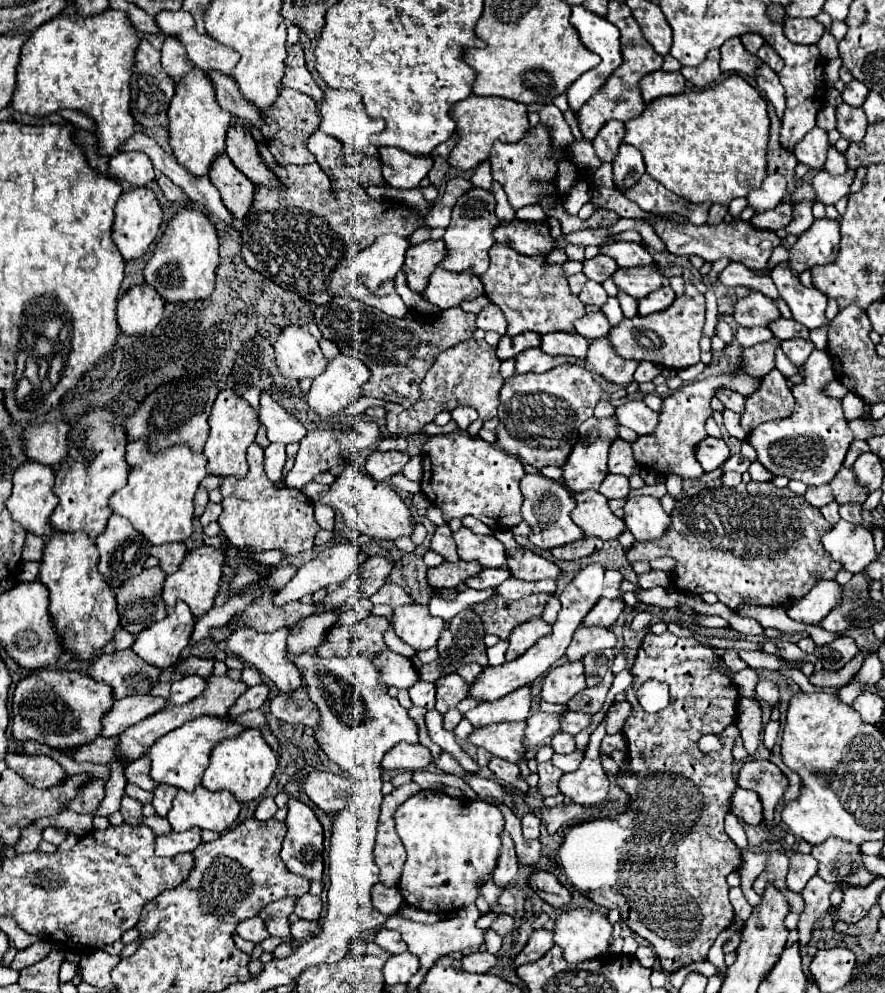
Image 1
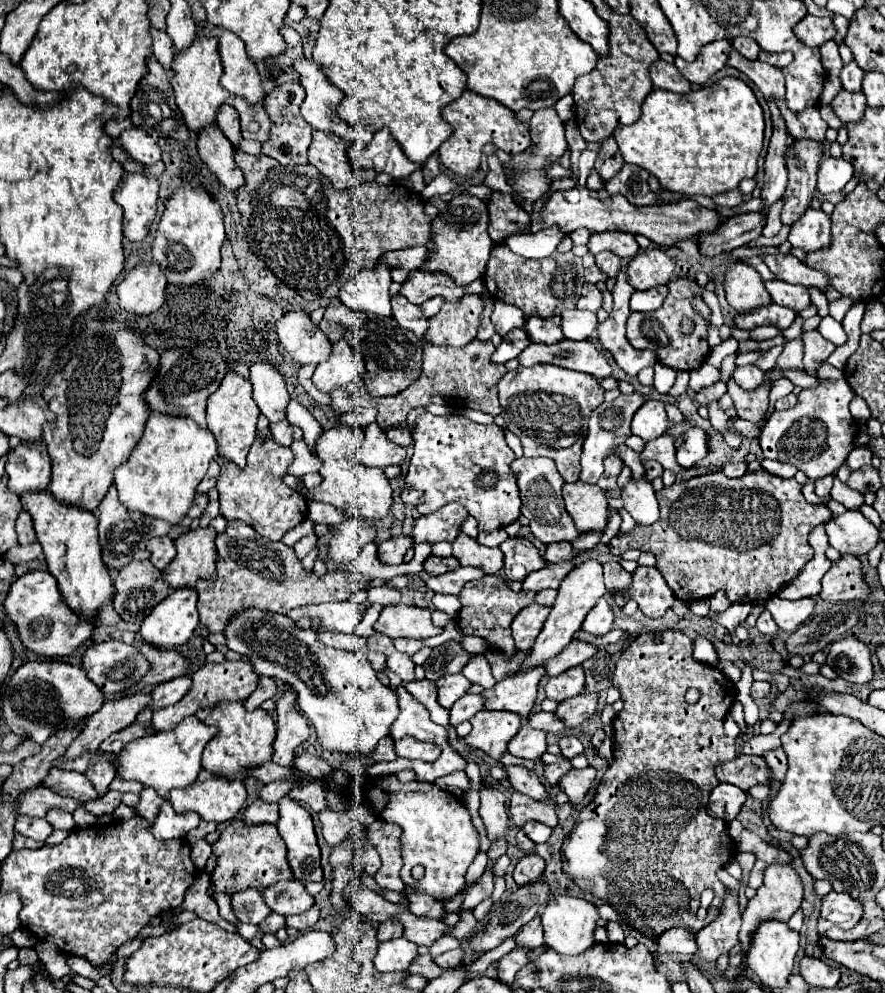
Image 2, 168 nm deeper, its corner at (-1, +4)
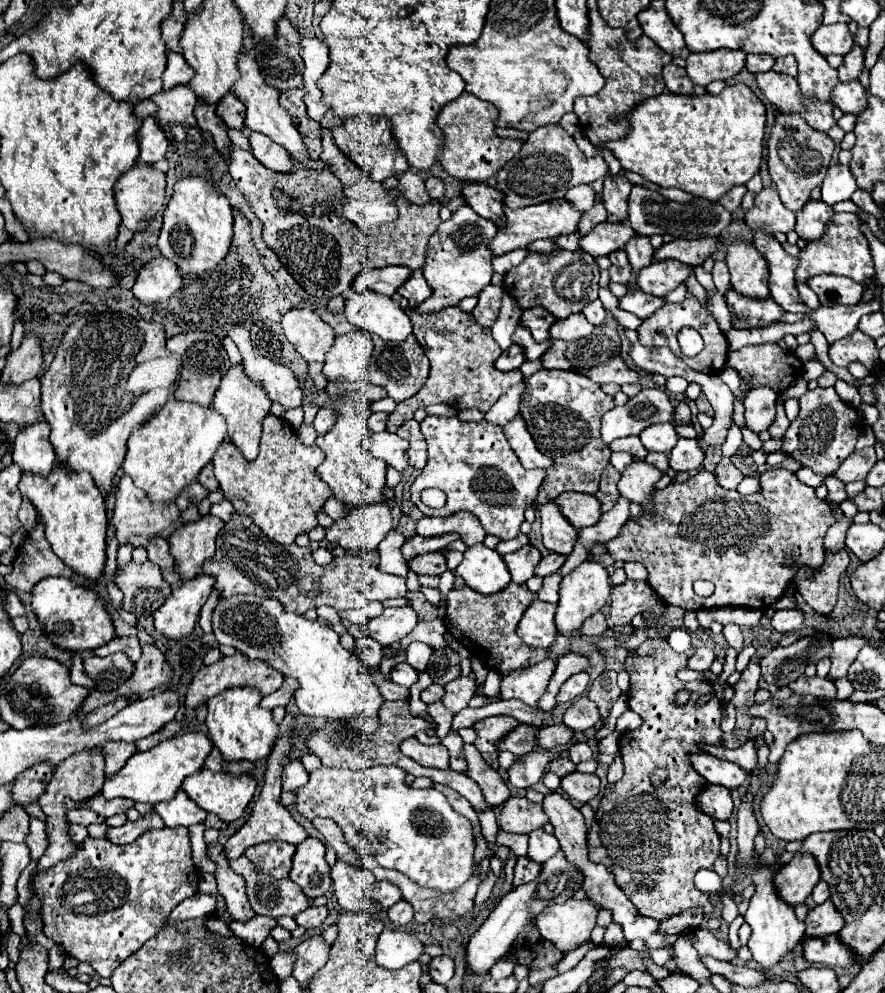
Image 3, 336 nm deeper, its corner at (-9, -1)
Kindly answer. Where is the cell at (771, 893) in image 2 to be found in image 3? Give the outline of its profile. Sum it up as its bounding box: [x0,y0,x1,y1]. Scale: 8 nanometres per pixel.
[777,852,821,906]

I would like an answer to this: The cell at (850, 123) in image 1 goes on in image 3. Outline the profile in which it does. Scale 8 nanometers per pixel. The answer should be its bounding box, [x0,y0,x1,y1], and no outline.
[831,80,867,114]

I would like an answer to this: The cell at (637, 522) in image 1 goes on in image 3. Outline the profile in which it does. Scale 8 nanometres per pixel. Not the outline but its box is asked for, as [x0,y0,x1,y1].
[619,460,661,510]

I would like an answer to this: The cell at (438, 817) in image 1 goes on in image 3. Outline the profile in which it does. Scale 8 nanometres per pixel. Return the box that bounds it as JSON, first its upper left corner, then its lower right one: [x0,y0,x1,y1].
[293,766,475,892]

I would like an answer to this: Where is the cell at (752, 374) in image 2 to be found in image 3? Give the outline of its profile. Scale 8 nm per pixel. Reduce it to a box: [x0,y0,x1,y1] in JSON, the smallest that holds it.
[745,388,777,434]

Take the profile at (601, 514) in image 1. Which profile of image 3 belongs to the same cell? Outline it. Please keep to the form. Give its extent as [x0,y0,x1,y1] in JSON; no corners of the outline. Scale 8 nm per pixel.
[557,492,601,528]

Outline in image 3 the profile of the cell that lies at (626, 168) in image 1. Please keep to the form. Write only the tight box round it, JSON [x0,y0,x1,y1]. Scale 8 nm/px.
[629,186,731,238]

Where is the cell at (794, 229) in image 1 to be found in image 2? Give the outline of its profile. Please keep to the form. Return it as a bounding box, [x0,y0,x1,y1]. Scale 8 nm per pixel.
[781,143,823,225]

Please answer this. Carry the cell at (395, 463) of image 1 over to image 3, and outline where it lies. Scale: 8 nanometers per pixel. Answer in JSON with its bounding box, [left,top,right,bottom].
[363,430,409,472]

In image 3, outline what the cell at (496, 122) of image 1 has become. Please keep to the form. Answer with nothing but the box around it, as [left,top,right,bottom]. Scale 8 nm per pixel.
[437,92,521,182]

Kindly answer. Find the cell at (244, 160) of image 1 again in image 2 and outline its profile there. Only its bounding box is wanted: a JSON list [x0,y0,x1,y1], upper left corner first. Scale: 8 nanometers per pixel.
[217,103,243,149]

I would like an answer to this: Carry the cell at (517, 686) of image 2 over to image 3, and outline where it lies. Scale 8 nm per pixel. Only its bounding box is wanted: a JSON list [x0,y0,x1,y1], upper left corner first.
[501,660,555,708]

